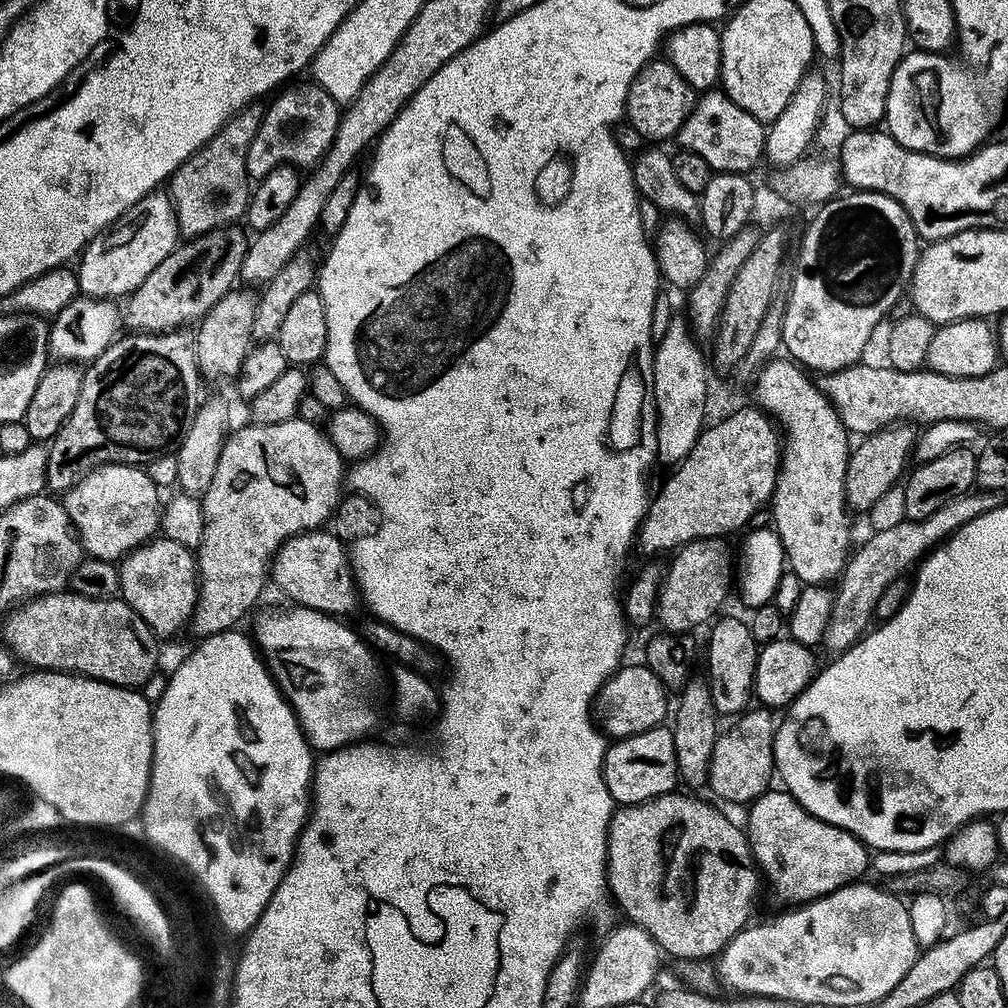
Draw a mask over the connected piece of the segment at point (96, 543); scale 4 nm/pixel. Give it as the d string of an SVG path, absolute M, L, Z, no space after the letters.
M102 464L98 468L85 471L82 482L78 482L68 491L62 503L72 519L72 527L80 538L83 551L97 560L116 562L157 535L162 524L160 494L161 489L149 478L143 467L131 464Z

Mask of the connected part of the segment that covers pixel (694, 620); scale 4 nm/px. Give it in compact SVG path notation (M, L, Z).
M714 536L692 540L671 557L672 565L667 565L658 601L658 620L668 627L665 629L669 633L681 634L699 624L707 625L717 615L715 612L723 609L724 599L734 584L734 552L728 549L728 543L727 539Z

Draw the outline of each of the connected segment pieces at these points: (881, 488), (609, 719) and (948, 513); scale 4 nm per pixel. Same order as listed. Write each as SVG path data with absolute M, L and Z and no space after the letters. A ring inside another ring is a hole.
M899 422L863 437L859 441L861 443L853 447L846 470L846 496L851 511L860 514L868 512L882 495L899 483L907 469L906 462L909 463L917 439L918 432L913 425Z
M647 663L632 664L617 668L605 684L600 688L594 701L594 716L599 727L609 737L623 738L637 736L651 728L659 728L669 719L670 704L668 708L669 689L664 683L648 669Z
M973 490L946 502L946 506L930 514L930 518L904 519L898 526L874 532L868 541L859 545L857 553L855 551L849 555L844 571L838 577L838 583L835 585L837 588L834 588L832 597L830 622L826 626L826 634L822 641L823 647L828 647L832 654L839 654L856 645L857 640L869 631L873 623L872 615L875 614L884 591L908 567L911 569L923 560L937 544L944 543L962 526L966 526L966 522L974 522L974 518L1000 507L1001 503L1001 493Z

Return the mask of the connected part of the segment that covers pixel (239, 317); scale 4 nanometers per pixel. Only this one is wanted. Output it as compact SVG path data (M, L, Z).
M240 286L220 297L208 315L199 321L195 329L196 357L200 367L200 375L205 381L228 380L240 375L240 367L254 343L254 316L258 296L255 291Z

